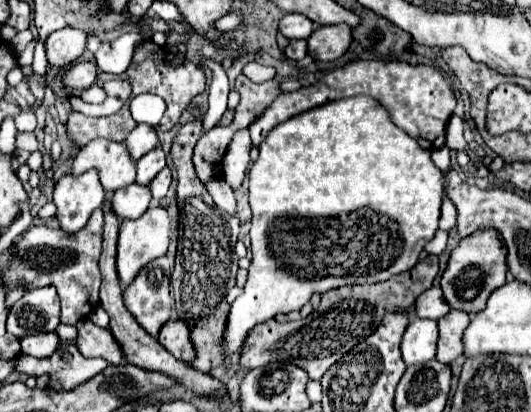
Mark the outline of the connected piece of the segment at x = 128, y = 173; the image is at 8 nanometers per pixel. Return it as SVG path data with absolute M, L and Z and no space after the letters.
M93 141L93 145L85 145L85 149L81 149L73 159L71 173L81 175L89 169L97 169L107 193L135 183L135 161L129 161L123 143Z

